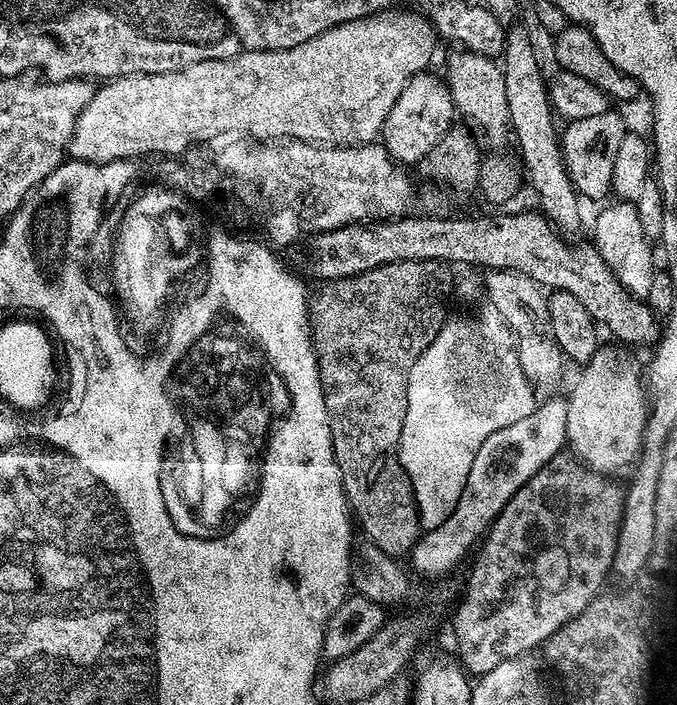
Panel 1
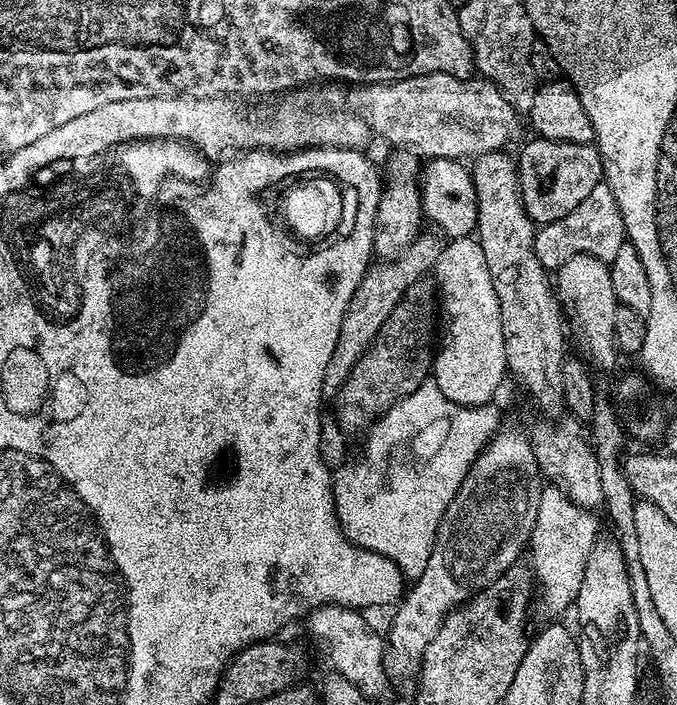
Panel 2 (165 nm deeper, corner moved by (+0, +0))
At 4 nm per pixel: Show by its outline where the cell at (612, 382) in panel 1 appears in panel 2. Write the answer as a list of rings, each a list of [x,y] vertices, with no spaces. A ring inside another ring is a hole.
[[[559,486],[545,487],[540,493],[540,501],[538,502],[538,518],[534,522],[534,530],[532,531],[532,539],[530,541],[530,553],[532,552],[532,564],[530,563],[530,572],[534,577],[535,587],[538,589],[538,600],[540,596],[540,608],[545,612],[546,615],[548,615],[548,618],[559,617],[556,615],[558,615],[559,612],[566,611],[567,608],[569,611],[569,609],[573,607],[578,590],[582,586],[582,574],[586,574],[586,562],[590,558],[592,547],[594,547],[598,539],[598,533],[596,533],[596,520],[588,512],[591,511],[589,511],[587,507],[577,504],[576,501],[573,500],[572,497],[569,496],[568,493]]]

